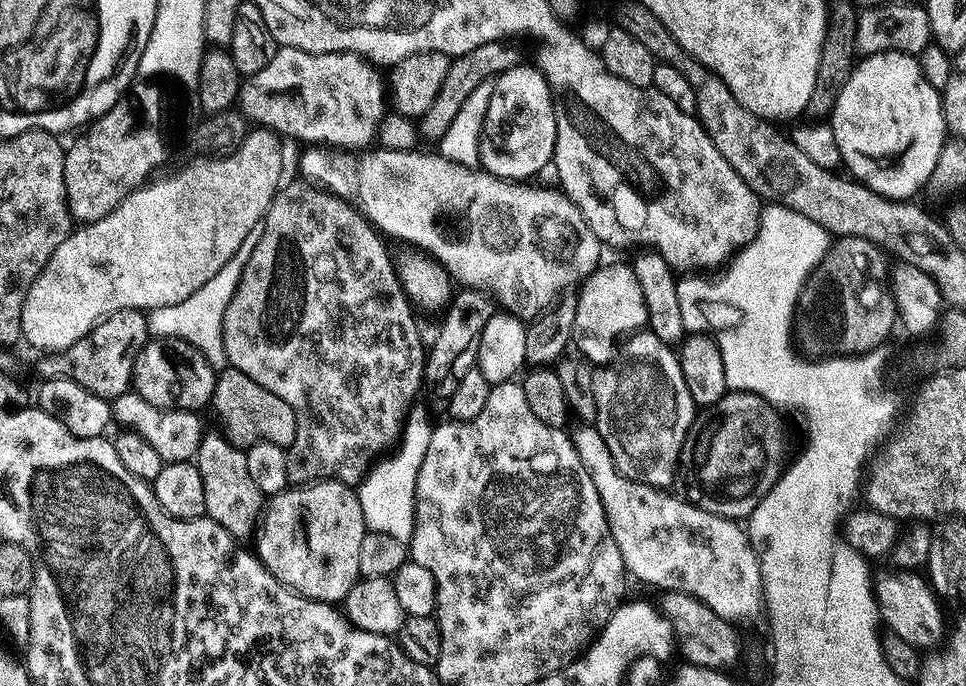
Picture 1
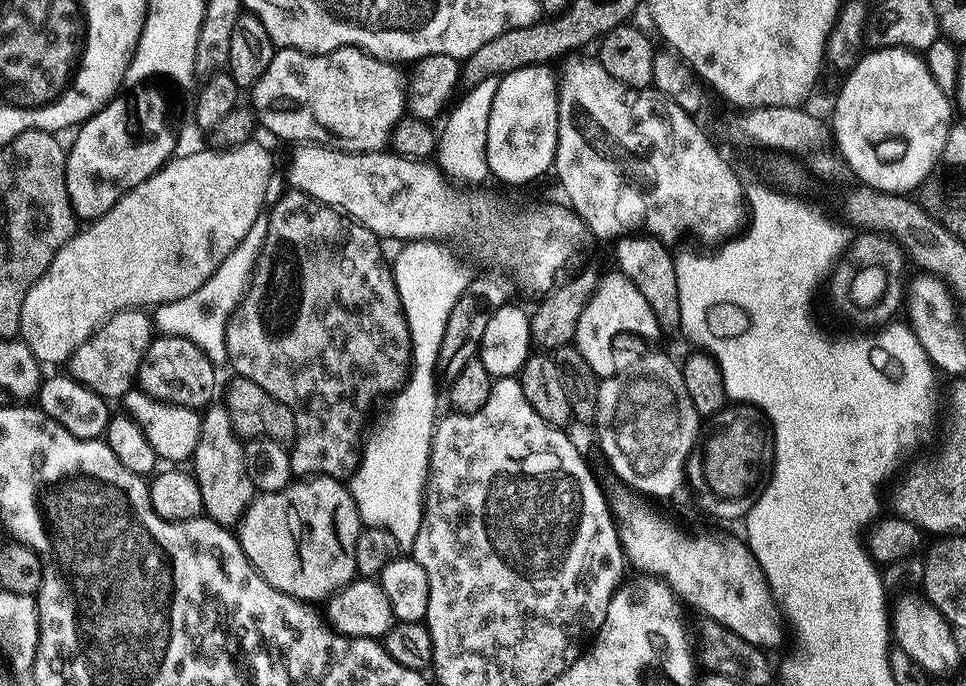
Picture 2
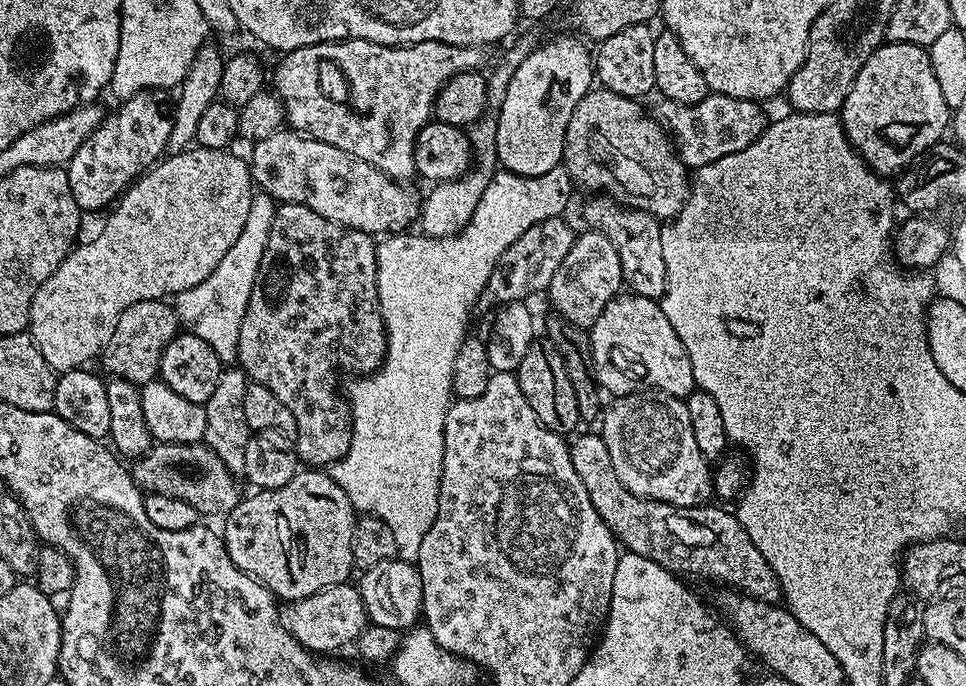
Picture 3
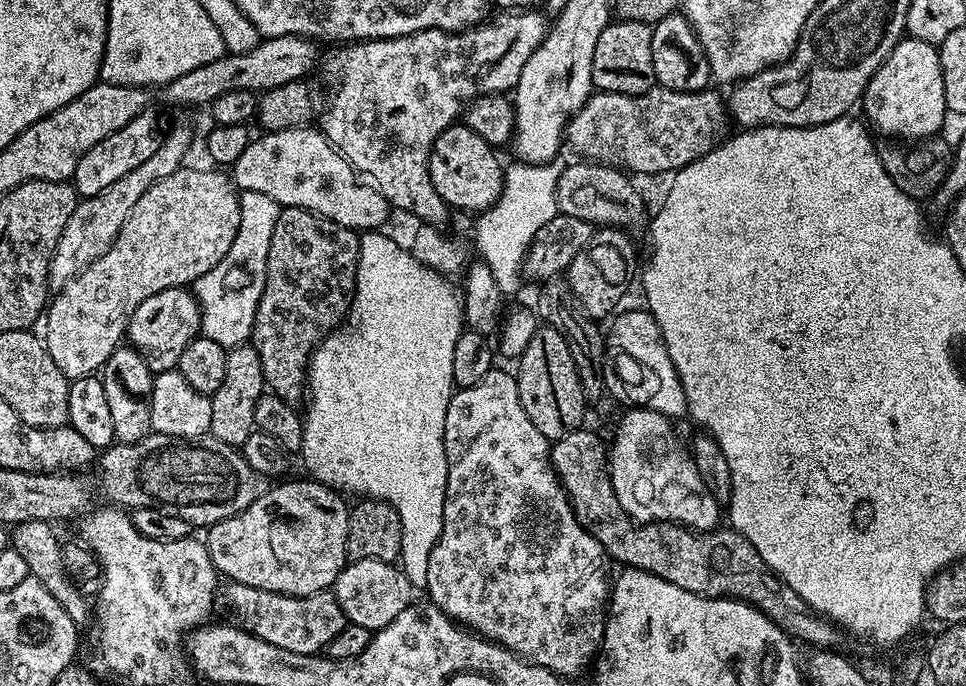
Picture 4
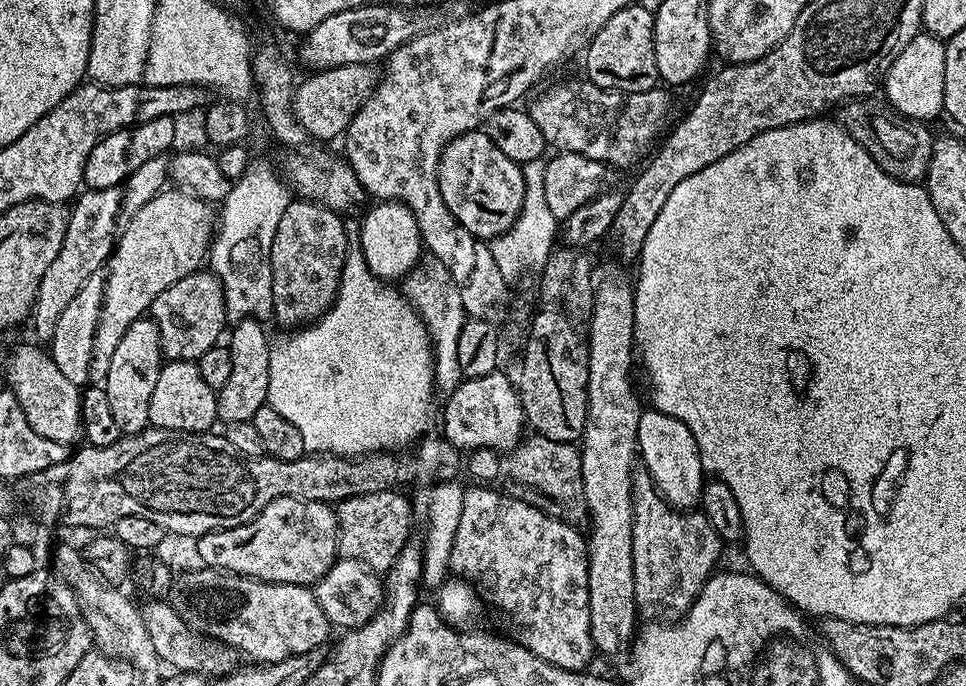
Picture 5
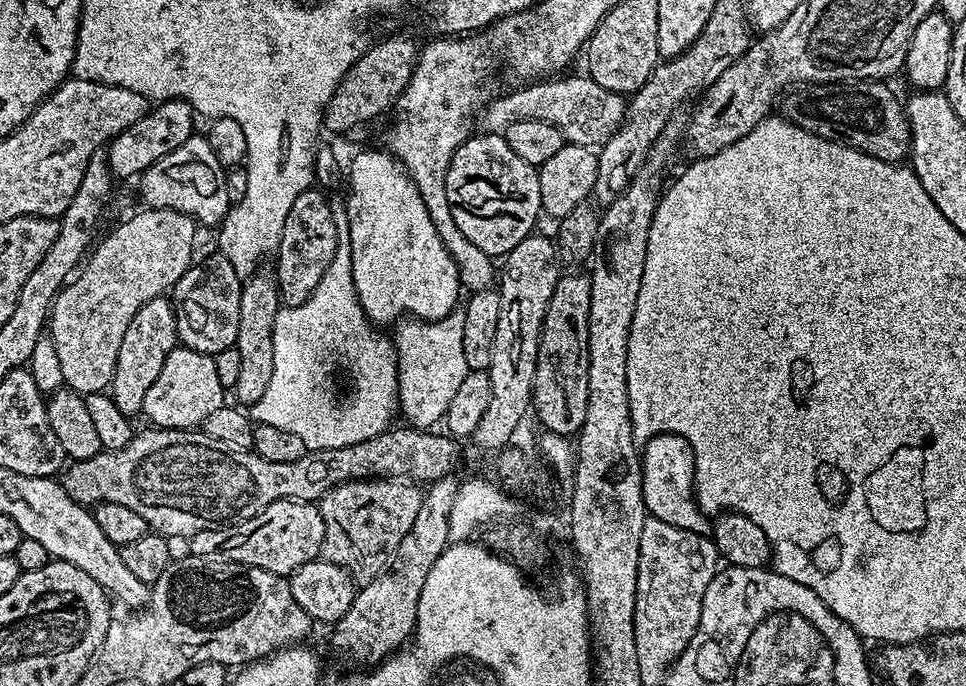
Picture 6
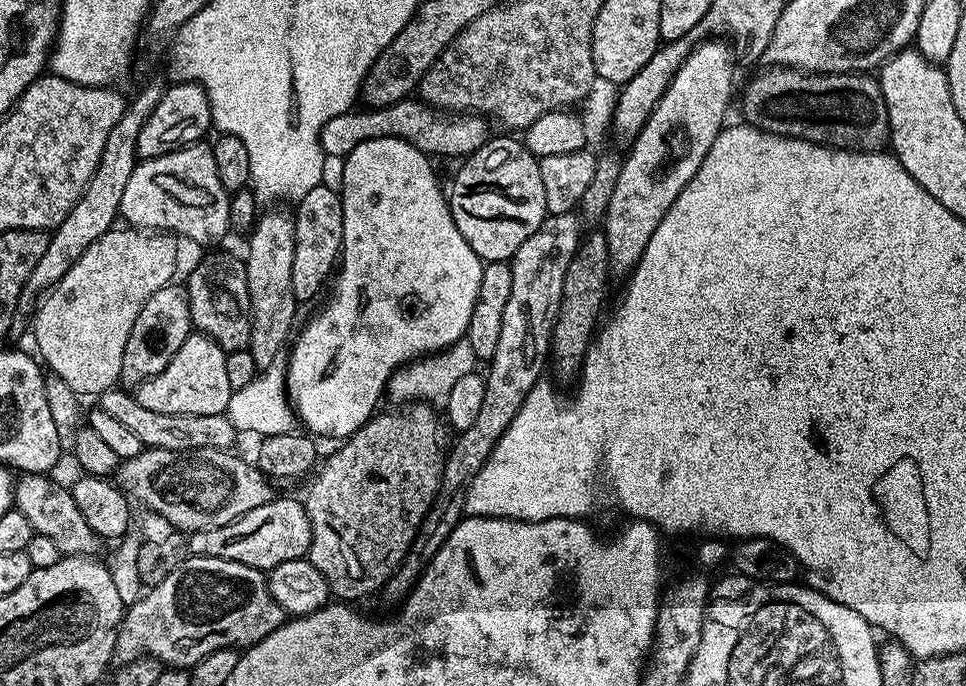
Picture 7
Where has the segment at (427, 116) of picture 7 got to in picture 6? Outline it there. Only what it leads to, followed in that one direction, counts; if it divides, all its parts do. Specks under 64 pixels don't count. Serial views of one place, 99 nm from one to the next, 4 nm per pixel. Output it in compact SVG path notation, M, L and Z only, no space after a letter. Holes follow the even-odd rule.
M587 74L563 78L542 78L516 86L513 92L494 98L485 105L478 118L479 129L487 135L502 134L510 122L550 122L564 135L565 141L578 146L595 149L604 144L623 124L626 115L626 100L619 92L611 92ZM564 79L565 80L560 80ZM481 126L481 128L480 128Z

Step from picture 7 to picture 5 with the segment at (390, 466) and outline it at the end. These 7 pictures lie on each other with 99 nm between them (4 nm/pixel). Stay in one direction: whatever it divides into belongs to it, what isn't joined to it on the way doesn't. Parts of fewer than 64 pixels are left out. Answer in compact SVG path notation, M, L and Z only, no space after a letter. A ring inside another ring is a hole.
M400 490L362 494L349 500L339 501L336 508L336 547L345 560L357 560L370 566L378 574L387 573L393 561L402 554L402 546L410 543L412 532L412 504Z

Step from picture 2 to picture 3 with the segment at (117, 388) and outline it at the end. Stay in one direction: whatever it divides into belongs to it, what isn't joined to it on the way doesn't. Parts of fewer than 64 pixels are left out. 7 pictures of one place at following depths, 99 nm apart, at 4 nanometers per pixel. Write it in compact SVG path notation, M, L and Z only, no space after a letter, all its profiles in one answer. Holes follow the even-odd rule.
M163 299L134 302L116 319L113 332L98 357L98 364L105 368L103 371L109 377L128 380L137 386L145 384L157 379L162 350L166 350L177 334L176 310L171 303Z

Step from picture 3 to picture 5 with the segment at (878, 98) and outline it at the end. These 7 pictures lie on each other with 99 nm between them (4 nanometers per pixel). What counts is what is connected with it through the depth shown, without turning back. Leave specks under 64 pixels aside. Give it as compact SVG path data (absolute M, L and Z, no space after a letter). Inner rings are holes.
M919 31L910 42L906 42L906 50L894 58L888 73L882 81L882 96L896 112L908 116L912 120L932 122L944 110L944 87L946 86L946 50L945 41Z

